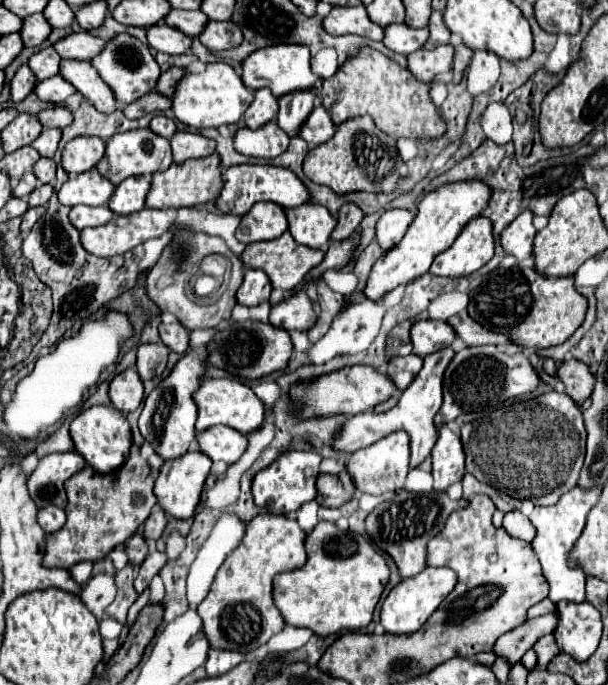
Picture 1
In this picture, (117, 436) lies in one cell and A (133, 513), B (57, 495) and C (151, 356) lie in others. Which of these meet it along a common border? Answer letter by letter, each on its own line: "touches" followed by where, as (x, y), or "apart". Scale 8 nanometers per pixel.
A: touches (110, 471)
B: touches (81, 456)
C: apart

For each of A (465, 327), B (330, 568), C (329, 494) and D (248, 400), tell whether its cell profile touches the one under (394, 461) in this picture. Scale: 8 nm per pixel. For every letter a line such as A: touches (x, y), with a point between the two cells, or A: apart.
A: apart
B: apart
C: touches (351, 479)
D: apart

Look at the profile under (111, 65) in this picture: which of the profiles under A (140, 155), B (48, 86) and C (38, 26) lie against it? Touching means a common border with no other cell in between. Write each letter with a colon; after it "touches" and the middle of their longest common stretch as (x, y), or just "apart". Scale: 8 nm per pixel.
A: apart
B: apart
C: apart

